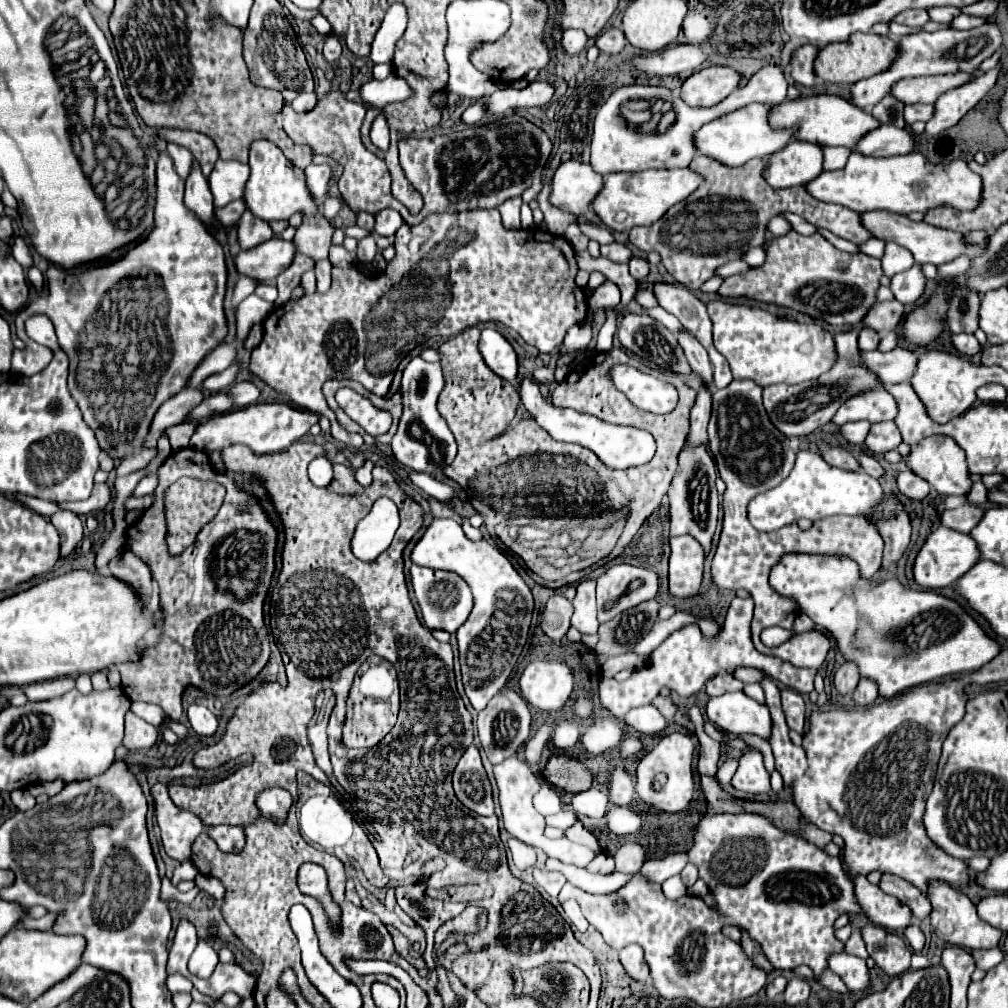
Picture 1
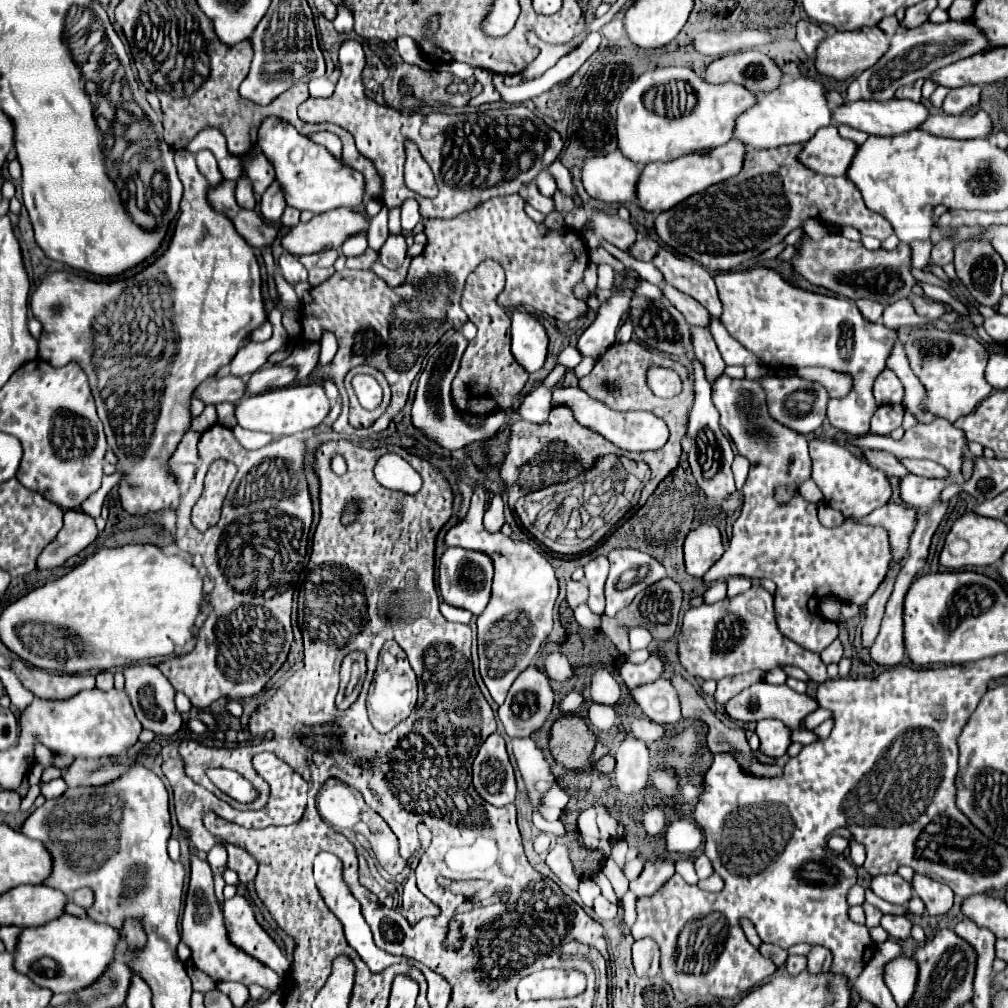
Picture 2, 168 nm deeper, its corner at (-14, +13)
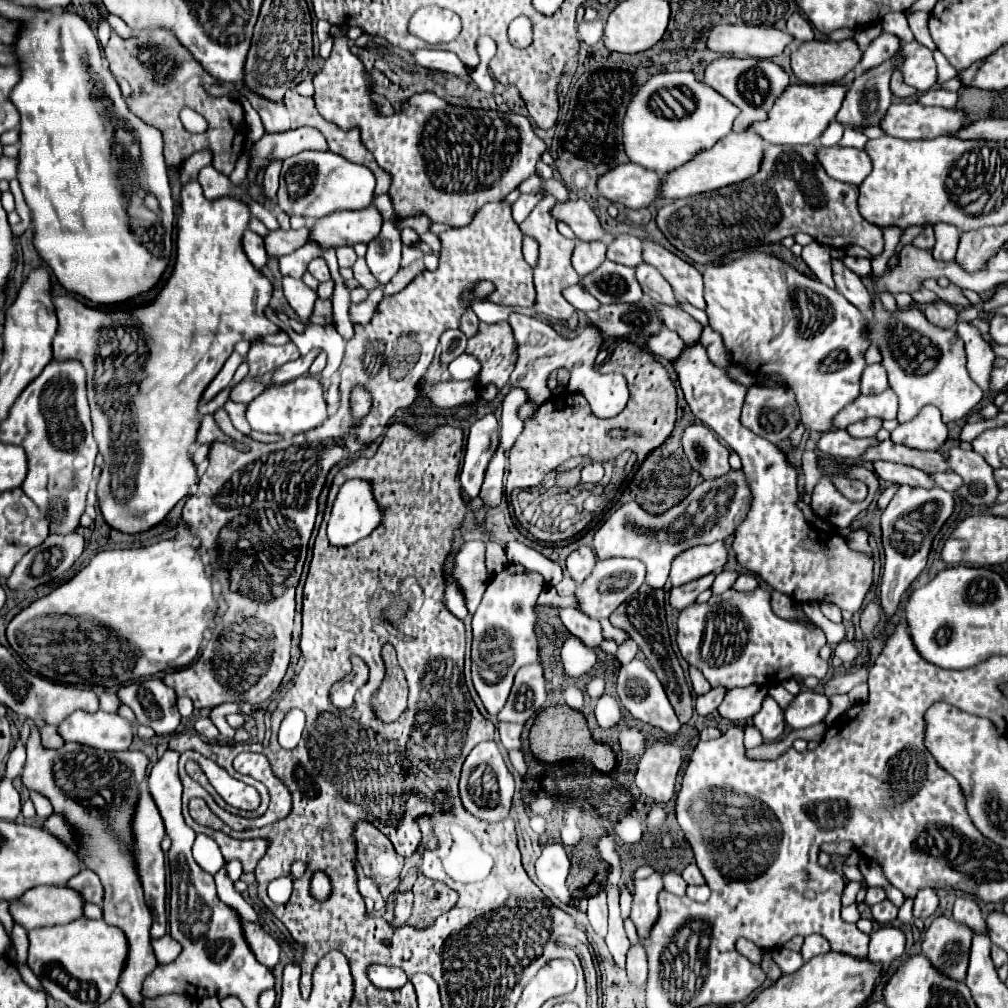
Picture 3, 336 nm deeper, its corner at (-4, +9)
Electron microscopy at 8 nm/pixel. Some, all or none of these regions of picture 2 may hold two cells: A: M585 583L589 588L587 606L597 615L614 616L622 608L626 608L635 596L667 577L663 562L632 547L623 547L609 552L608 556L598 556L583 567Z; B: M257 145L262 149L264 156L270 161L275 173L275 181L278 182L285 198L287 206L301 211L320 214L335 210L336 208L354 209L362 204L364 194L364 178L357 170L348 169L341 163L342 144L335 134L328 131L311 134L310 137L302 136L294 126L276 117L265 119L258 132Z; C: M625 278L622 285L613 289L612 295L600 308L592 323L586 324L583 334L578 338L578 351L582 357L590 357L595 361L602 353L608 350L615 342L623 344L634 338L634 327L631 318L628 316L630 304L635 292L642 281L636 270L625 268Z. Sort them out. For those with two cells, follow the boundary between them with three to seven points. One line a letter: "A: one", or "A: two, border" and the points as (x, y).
A: two, border (607, 556), (608, 575), (604, 584), (605, 612)
B: two, border (308, 138), (320, 144), (333, 157), (339, 159)
C: two, border (627, 315), (615, 331), (614, 337), (616, 341)

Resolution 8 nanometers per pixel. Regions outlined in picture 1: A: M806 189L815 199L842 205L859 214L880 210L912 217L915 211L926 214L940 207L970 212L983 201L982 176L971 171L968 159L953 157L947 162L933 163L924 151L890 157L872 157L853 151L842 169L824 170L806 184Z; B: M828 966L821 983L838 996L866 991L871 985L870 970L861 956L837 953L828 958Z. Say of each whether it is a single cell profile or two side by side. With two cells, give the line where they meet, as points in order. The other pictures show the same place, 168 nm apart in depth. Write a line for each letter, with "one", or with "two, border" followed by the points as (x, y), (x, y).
A: one
B: two, border (829, 969), (841, 980), (851, 991)

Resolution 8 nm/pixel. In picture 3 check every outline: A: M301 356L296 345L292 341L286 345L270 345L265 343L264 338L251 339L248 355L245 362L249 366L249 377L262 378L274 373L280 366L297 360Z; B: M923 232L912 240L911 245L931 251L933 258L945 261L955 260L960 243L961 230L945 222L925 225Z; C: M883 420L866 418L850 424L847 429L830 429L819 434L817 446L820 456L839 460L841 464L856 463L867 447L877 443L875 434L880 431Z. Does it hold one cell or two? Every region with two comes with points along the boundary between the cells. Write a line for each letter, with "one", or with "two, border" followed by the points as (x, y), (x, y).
A: one
B: two, border (933, 225), (934, 245), (930, 250)
C: two, border (847, 429), (853, 437), (874, 437)

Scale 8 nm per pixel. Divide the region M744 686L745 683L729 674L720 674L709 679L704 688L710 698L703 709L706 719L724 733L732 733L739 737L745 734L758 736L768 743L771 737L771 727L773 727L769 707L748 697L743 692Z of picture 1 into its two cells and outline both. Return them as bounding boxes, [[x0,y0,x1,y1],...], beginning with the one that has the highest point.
[[705,674,745,698],[703,691,773,743]]

